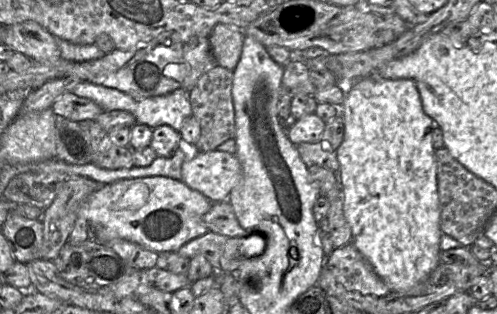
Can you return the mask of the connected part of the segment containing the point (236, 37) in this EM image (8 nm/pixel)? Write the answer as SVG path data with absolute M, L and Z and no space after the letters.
M217 24L209 36L211 54L217 65L233 71L241 57L243 29L227 24Z

